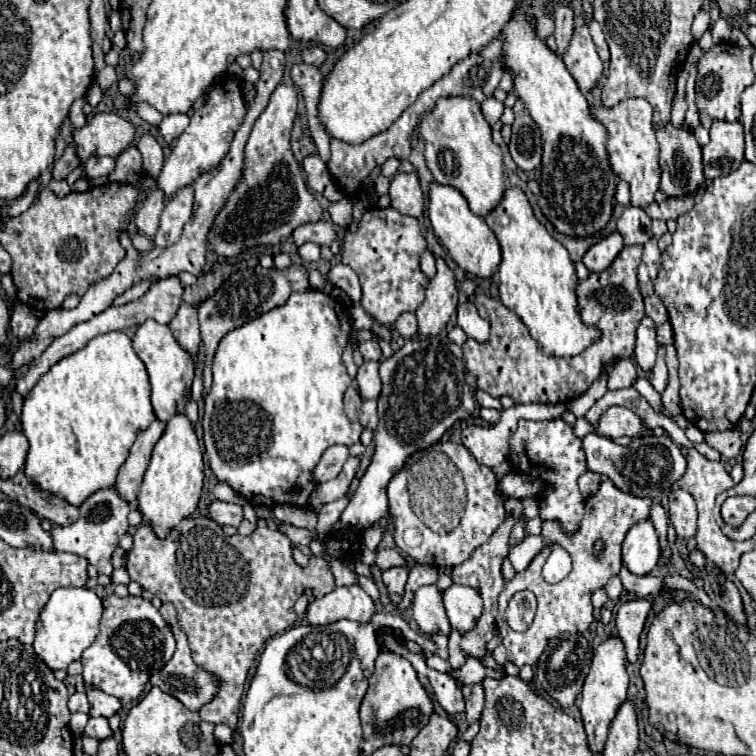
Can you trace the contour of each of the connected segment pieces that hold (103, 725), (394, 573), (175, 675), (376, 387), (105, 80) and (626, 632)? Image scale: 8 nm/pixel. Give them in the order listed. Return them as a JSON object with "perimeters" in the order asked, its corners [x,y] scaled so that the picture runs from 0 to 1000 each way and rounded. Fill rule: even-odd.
{"perimeters":[[[[118,950],[118,958],[110,966],[110,974],[126,976],[126,979],[139,979],[147,974],[147,963],[142,950]]],[[[515,751],[507,757],[507,770],[515,780],[515,786],[533,786],[536,770],[538,770],[538,751]]],[[[216,799],[213,802],[213,815],[229,828],[229,839],[234,847],[234,860],[229,865],[229,870],[216,881],[216,886],[210,886],[208,892],[200,894],[200,905],[210,907],[216,915],[237,923],[250,939],[263,939],[269,931],[274,931],[276,926],[282,926],[284,915],[287,915],[287,902],[269,886],[263,884],[250,862],[250,852],[245,847],[245,836],[239,836],[239,831],[234,831],[234,807],[229,804],[229,799]]],[[[480,479],[472,492],[472,508],[475,508],[475,521],[480,529],[501,526],[504,521],[504,503],[501,503],[501,479]]],[[[139,87],[131,98],[128,98],[128,108],[136,119],[144,119],[152,108],[155,108],[155,95],[149,87]]],[[[856,791],[827,796],[816,807],[816,844],[824,849],[829,876],[843,876],[845,870],[845,841],[858,807],[861,796]]]]}

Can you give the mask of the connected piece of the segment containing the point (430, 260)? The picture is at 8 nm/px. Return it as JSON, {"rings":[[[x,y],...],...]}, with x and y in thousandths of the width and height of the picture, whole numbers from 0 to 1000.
{"rings":[[[565,331],[565,333],[557,339],[557,354],[560,354],[560,360],[565,362],[565,368],[573,365],[573,360],[575,360],[575,336],[573,336],[570,331]]]}

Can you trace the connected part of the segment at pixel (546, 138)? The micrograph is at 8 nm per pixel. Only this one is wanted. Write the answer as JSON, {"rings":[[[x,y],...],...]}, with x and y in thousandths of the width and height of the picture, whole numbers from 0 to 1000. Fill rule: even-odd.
{"rings":[[[684,11],[663,48],[668,50],[668,90],[681,98],[679,119],[694,135],[718,183],[713,275],[739,310],[755,315],[787,312],[808,291],[819,241],[808,225],[800,196],[803,169],[782,156],[782,140],[763,116],[761,103],[747,90],[745,79],[713,53],[708,29],[692,11]]]}

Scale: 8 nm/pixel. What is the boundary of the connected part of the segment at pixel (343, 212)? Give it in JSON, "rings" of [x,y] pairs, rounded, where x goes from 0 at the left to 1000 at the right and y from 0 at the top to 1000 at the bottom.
{"rings":[[[459,262],[454,265],[446,265],[446,267],[438,267],[435,272],[435,286],[440,291],[440,296],[454,304],[464,296],[464,275],[467,275],[467,267],[462,267]]]}

